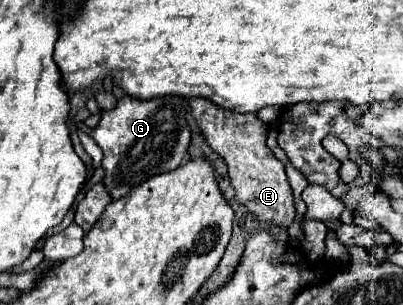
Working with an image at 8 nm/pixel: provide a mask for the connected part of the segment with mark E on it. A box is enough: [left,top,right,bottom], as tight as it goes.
[189,99,297,231]

